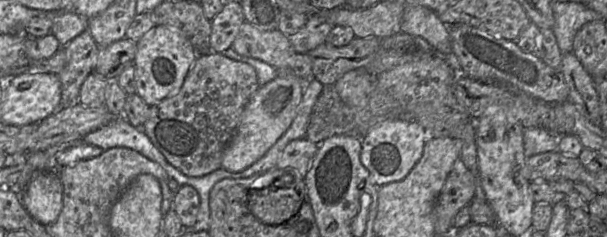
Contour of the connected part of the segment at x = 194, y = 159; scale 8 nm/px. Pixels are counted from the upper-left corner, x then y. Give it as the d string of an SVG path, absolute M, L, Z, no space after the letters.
M222 53L200 54L181 87L160 102L149 105L149 117L142 130L173 167L187 176L204 176L222 168L223 152L236 131L245 106L259 86L256 71L251 65L232 60Z

